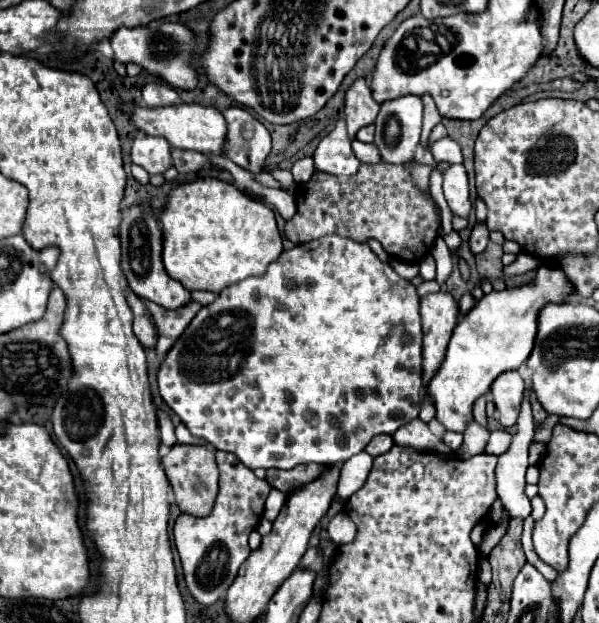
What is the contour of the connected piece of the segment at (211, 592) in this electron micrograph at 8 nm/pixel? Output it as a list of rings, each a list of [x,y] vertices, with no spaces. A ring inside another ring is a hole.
[[[217,450],[217,466],[219,494],[215,498],[211,514],[205,518],[179,514],[173,526],[173,538],[181,556],[187,588],[191,596],[205,606],[217,602],[219,598],[225,598],[227,588],[233,584],[239,566],[249,556],[251,548],[247,544],[247,538],[259,526],[265,498],[271,490],[267,480],[259,480],[253,470],[245,468],[243,462],[231,452]]]

